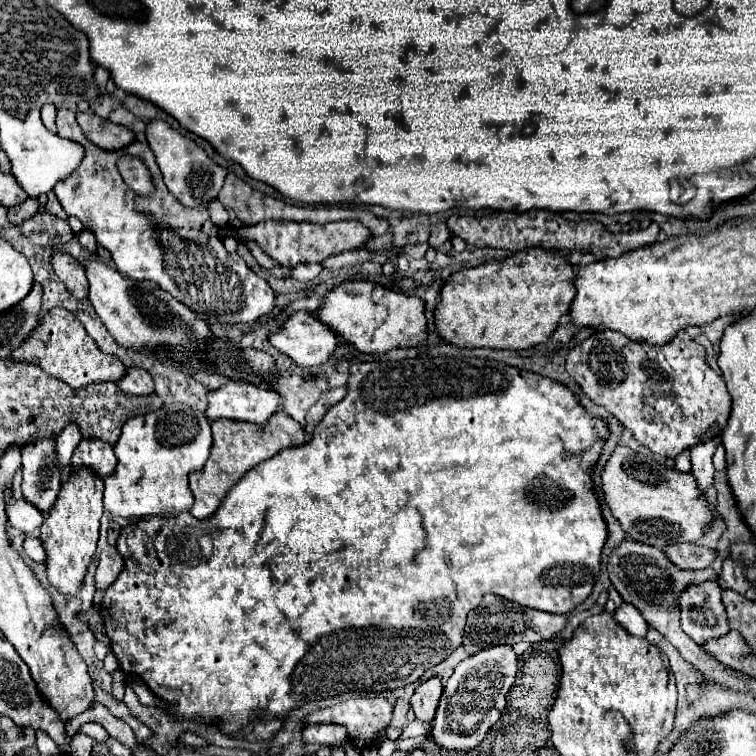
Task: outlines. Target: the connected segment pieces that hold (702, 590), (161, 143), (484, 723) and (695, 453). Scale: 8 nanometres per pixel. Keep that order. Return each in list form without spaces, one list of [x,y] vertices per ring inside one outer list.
[[[710,580],[704,584],[690,584],[678,598],[676,608],[680,610],[680,626],[698,644],[728,634],[720,592],[722,588]]]
[[[154,120],[148,124],[146,128],[146,136],[150,142],[150,148],[158,160],[158,168],[164,176],[164,182],[168,186],[168,190],[184,204],[184,206],[206,206],[210,204],[220,188],[224,186],[224,178],[226,178],[226,170],[220,168],[218,164],[214,164],[206,152],[192,142],[190,138],[178,134],[176,130],[172,130],[166,122],[162,120]]]
[[[492,646],[476,656],[464,658],[454,674],[448,678],[438,702],[436,716],[432,720],[430,738],[446,750],[472,750],[476,748],[492,726],[500,720],[508,690],[514,684],[518,672],[518,658],[510,646]]]
[[[708,440],[708,442],[696,444],[690,450],[692,476],[696,476],[696,484],[700,484],[700,490],[708,490],[714,482],[714,466],[712,466],[714,448],[716,448],[716,442]]]

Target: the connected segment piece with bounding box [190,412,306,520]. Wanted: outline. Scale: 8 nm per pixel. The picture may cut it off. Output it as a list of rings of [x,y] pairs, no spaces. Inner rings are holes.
[[[278,412],[276,416],[272,416],[266,426],[256,426],[250,422],[236,422],[236,420],[214,420],[212,436],[214,436],[214,444],[212,444],[208,462],[204,464],[204,468],[200,472],[190,474],[190,490],[194,494],[194,506],[190,508],[190,512],[198,520],[210,518],[220,508],[220,504],[226,498],[226,494],[230,492],[230,488],[250,468],[272,458],[280,450],[302,446],[306,442],[304,428],[294,418],[290,418],[286,412]]]

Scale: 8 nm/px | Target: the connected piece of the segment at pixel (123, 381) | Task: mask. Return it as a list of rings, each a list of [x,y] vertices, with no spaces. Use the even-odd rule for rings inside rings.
[[[136,366],[128,368],[126,374],[124,374],[124,378],[120,378],[116,384],[118,384],[124,392],[128,392],[128,394],[138,394],[138,396],[142,396],[142,394],[154,392],[152,376],[150,376],[146,370],[136,368]]]

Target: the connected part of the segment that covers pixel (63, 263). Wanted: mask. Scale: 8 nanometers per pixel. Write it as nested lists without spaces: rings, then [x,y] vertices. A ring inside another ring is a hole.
[[[56,252],[52,258],[52,264],[54,264],[54,272],[66,284],[68,292],[76,296],[76,300],[86,300],[88,298],[88,278],[86,278],[84,266],[64,252]]]

